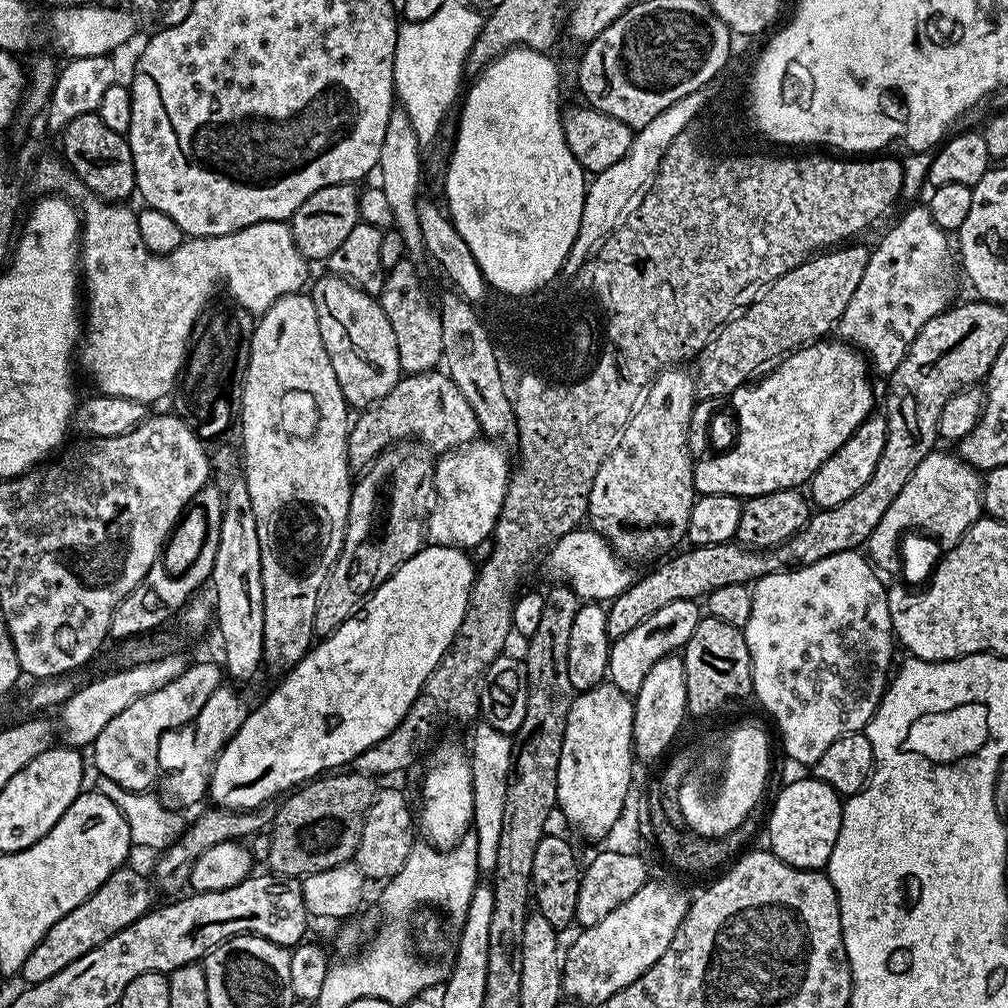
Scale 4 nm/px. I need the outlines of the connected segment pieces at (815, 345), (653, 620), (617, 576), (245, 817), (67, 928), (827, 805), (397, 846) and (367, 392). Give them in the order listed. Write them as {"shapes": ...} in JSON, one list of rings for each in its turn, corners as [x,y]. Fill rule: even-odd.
{"shapes":[[[[836,338],[817,339],[787,353],[772,370],[769,376],[761,375],[755,382],[746,383],[732,392],[730,403],[736,411],[740,433],[729,452],[721,456],[709,455],[693,463],[694,486],[699,495],[730,494],[747,498],[770,494],[774,490],[799,489],[811,481],[822,462],[844,445],[860,423],[873,415],[869,361],[849,343]]],[[[695,600],[670,602],[670,606],[662,606],[662,610],[654,610],[654,614],[650,614],[646,622],[634,626],[630,634],[611,641],[607,679],[618,690],[635,694],[642,686],[646,674],[650,674],[650,666],[662,658],[679,653],[694,634],[701,619],[702,608]]],[[[577,530],[566,534],[552,545],[548,556],[548,568],[574,590],[574,594],[584,602],[610,602],[622,590],[632,585],[634,573],[621,557],[612,551],[611,546],[591,530]],[[585,531],[585,532],[584,532]],[[549,555],[549,556],[548,556]]],[[[269,802],[261,804],[259,808],[247,810],[233,810],[215,806],[209,807],[209,809],[209,812],[202,813],[193,824],[191,821],[185,827],[179,840],[175,840],[169,848],[163,849],[159,853],[160,861],[156,864],[156,876],[154,875],[154,884],[159,891],[161,888],[164,892],[177,891],[176,893],[179,893],[181,890],[187,889],[192,864],[199,856],[206,854],[206,850],[210,850],[210,846],[218,846],[218,842],[226,842],[227,840],[240,842],[265,831],[276,816],[277,805]]],[[[131,866],[119,868],[114,874],[110,874],[110,878],[102,882],[102,886],[98,886],[98,890],[94,890],[94,894],[90,894],[86,902],[70,910],[70,914],[58,918],[58,922],[54,922],[54,926],[46,930],[42,942],[38,942],[34,950],[30,950],[30,958],[26,958],[19,973],[24,979],[23,983],[30,985],[46,982],[46,978],[54,978],[62,970],[66,970],[70,962],[78,962],[82,954],[102,946],[106,938],[114,938],[118,930],[130,926],[150,911],[154,904],[152,892],[154,893],[153,881],[149,877],[147,880],[142,873],[135,872]]],[[[807,779],[794,781],[777,794],[768,816],[767,847],[790,866],[820,870],[827,865],[834,842],[838,842],[844,809],[842,798],[833,788],[826,786],[826,782]]],[[[381,787],[366,814],[366,822],[362,826],[362,838],[354,863],[365,881],[387,882],[398,874],[398,870],[402,870],[402,866],[406,866],[406,858],[417,840],[418,836],[414,831],[414,812],[413,809],[412,812],[408,809],[407,798],[396,788]]],[[[324,274],[324,277],[310,289],[314,302],[314,310],[318,310],[318,330],[322,330],[322,342],[326,346],[326,354],[330,354],[330,362],[334,366],[334,374],[338,378],[338,386],[344,395],[344,401],[353,409],[363,410],[371,404],[377,404],[400,381],[400,359],[398,358],[398,342],[394,342],[394,329],[390,326],[390,318],[382,310],[379,299],[366,294],[357,284],[344,280],[341,276]]]]}

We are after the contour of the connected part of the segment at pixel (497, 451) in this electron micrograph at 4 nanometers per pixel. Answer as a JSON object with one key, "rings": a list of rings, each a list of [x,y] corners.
{"rings":[[[477,438],[462,448],[443,453],[435,461],[432,470],[434,495],[426,517],[428,544],[451,544],[454,548],[473,550],[495,532],[510,479],[508,456],[503,450],[491,439]]]}

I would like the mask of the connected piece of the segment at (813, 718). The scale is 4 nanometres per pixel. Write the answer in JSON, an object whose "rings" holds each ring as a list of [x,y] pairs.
{"rings":[[[853,550],[842,554],[830,554],[830,558],[822,558],[810,566],[785,570],[778,574],[766,574],[761,580],[751,585],[750,622],[746,622],[742,631],[752,659],[752,690],[755,699],[760,699],[761,706],[776,719],[776,724],[780,727],[780,736],[784,739],[785,754],[800,764],[805,764],[805,766],[816,764],[818,758],[822,758],[822,753],[830,747],[830,742],[842,738],[847,732],[867,729],[870,718],[875,714],[876,707],[879,706],[884,696],[884,690],[890,683],[894,633],[888,605],[888,588],[880,579],[882,579],[881,573],[873,567],[867,555]]]}

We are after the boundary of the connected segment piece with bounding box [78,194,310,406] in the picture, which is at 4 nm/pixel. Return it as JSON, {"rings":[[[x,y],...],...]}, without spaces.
{"rings":[[[85,195],[84,208],[82,204],[82,292],[86,297],[86,331],[82,336],[82,343],[78,348],[78,364],[88,371],[88,376],[97,384],[99,391],[106,396],[117,396],[118,398],[130,398],[145,406],[151,406],[155,400],[160,400],[164,395],[171,393],[177,387],[178,377],[181,375],[184,361],[188,354],[190,341],[193,339],[192,328],[196,325],[196,320],[200,313],[209,307],[212,295],[216,288],[224,284],[224,288],[233,296],[235,303],[253,314],[262,314],[278,298],[282,298],[291,292],[301,291],[305,286],[304,279],[308,276],[309,261],[304,259],[304,255],[298,250],[298,246],[292,237],[291,227],[283,220],[267,220],[258,222],[254,226],[246,226],[237,232],[222,234],[221,236],[194,236],[185,239],[173,252],[157,254],[151,252],[146,246],[146,242],[140,233],[140,222],[137,213],[131,212],[127,203],[112,203],[109,200],[101,200],[95,195]]]}

